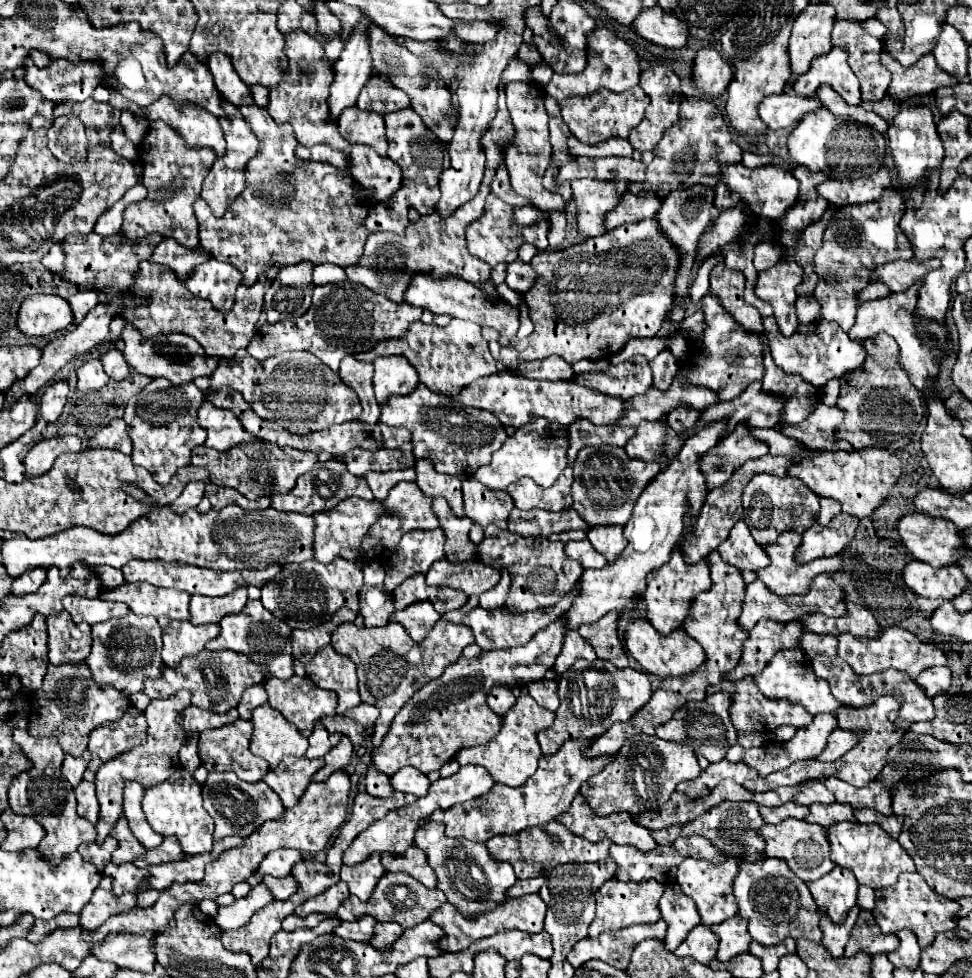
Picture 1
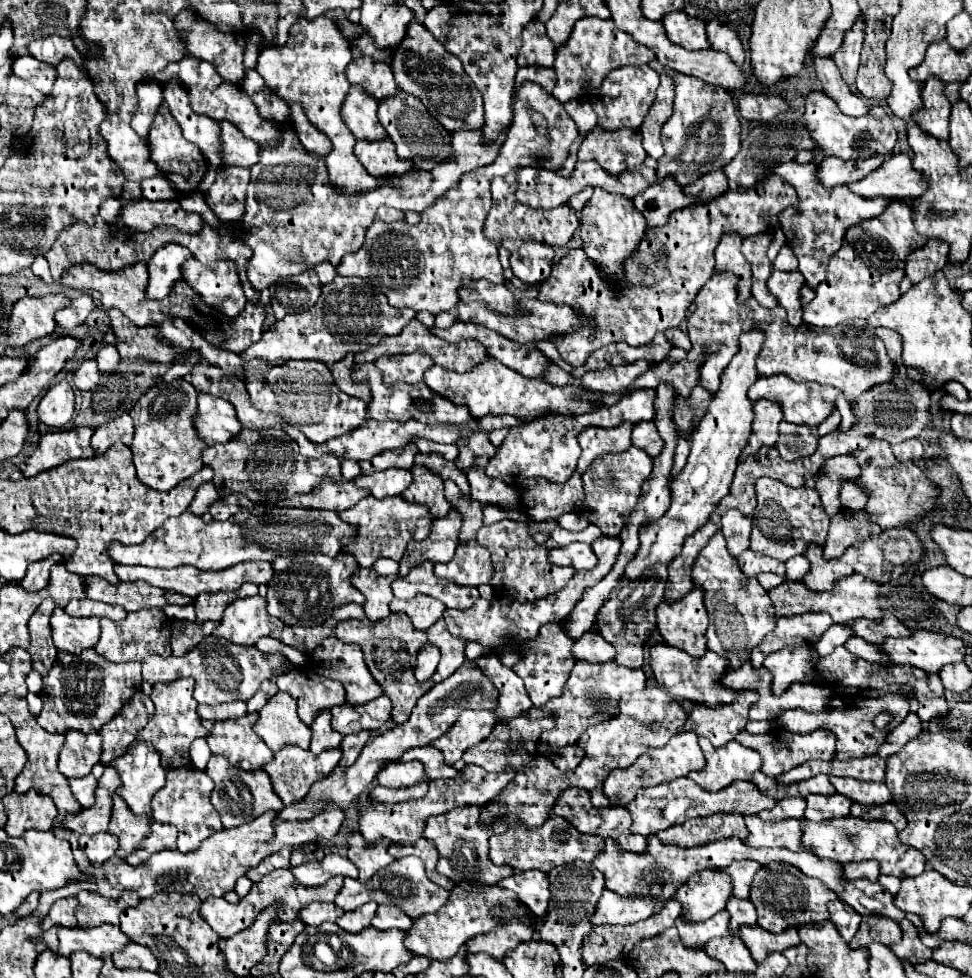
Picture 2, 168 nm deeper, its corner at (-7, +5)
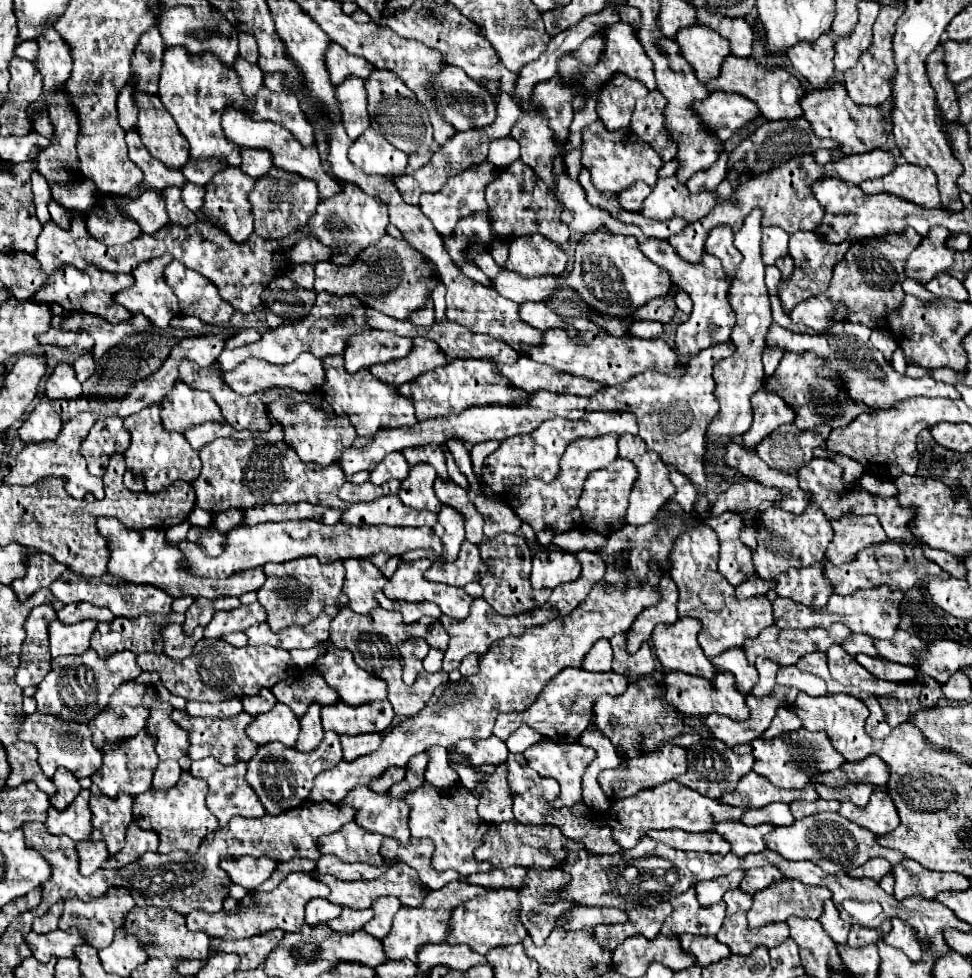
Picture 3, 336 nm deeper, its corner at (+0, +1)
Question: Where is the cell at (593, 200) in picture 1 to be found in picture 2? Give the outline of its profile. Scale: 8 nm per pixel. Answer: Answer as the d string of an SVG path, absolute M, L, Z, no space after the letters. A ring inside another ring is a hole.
M595 190L591 202L583 208L581 212L581 240L583 240L583 250L591 262L599 268L603 274L603 280L607 282L621 282L625 278L623 274L623 264L629 260L637 248L639 242L643 240L647 230L647 222L639 210L635 210L633 202L623 198L621 194L609 194L605 190Z

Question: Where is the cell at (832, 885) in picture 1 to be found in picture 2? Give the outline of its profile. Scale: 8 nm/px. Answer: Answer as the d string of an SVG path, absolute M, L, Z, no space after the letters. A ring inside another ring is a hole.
M867 860L867 862L849 862L843 868L843 878L867 878L875 882L879 878L879 862Z

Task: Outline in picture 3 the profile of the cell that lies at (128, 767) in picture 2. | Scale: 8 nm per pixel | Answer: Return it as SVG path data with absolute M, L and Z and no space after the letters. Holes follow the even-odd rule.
M142 730L140 734L136 734L134 738L126 740L120 746L106 746L102 766L100 770L96 770L96 774L92 774L92 782L110 798L116 798L120 790L126 790L128 794L134 794L134 796L142 794L144 790L150 790L152 776L158 764L158 754L154 752L154 744L156 744L156 738L152 738L150 734L146 734L146 730Z

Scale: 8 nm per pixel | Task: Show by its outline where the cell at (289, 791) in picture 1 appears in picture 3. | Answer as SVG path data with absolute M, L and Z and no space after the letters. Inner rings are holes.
M326 732L322 744L312 750L312 752L298 752L294 748L288 748L280 742L270 742L258 748L258 754L248 762L248 772L246 772L246 782L254 788L254 792L258 794L260 802L264 804L264 808L268 810L268 814L282 814L288 812L296 806L300 806L302 800L308 798L314 778L336 766L342 760L342 748L340 748L340 738L338 734Z

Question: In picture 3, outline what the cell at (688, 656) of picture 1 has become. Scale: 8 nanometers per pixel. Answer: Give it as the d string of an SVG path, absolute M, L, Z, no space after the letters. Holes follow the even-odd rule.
M716 670L716 678L714 682L704 682L704 678L696 678L684 672L666 672L664 674L664 698L670 706L674 706L678 712L682 714L692 714L692 716L708 716L708 714L724 714L732 720L746 720L748 714L748 706L744 704L744 694L740 694L734 686L734 678L732 674L718 674Z

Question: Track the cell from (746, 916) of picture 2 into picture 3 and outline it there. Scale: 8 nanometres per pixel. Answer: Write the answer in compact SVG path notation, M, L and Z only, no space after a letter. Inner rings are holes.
M730 890L730 892L726 892L724 894L724 902L726 902L726 906L728 906L728 916L732 916L732 914L736 914L736 912L740 912L740 910L750 910L750 906L752 906L752 896L750 894L746 894L746 892L740 892L740 890Z

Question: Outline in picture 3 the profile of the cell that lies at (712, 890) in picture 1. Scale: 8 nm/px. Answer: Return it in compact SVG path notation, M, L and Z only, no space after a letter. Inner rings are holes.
M764 866L764 868L752 868L752 870L744 870L744 878L740 882L740 890L754 894L766 886L770 886L772 880L784 878L782 872L778 872L774 866Z

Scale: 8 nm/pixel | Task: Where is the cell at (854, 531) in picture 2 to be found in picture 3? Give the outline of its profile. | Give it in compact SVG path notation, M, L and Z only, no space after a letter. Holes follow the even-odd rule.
M842 516L830 524L834 528L834 538L828 546L826 558L836 566L850 562L870 544L888 540L876 516Z

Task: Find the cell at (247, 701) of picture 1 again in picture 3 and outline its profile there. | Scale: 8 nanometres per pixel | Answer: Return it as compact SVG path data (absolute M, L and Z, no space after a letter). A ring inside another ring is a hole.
M260 690L260 694L252 698L242 698L242 704L244 704L244 712L256 716L256 714L272 710L276 704L276 696L270 690Z

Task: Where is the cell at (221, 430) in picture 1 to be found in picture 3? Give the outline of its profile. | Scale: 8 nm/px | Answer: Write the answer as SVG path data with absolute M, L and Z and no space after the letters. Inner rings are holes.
M180 380L176 382L174 390L168 396L164 396L162 408L164 408L164 412L162 412L164 428L172 430L172 432L180 432L180 434L184 434L184 430L190 430L190 426L198 426L204 422L224 422L224 416L220 414L220 408L216 406L216 402L212 402L210 394L204 394L200 390L192 390Z

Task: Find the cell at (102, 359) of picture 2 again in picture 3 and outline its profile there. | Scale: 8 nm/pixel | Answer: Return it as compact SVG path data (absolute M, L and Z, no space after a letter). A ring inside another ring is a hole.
M86 352L86 354L82 354L82 356L74 362L74 370L76 370L76 378L78 378L80 382L86 382L86 380L94 374L94 370L96 370L96 360L92 358L90 352Z

